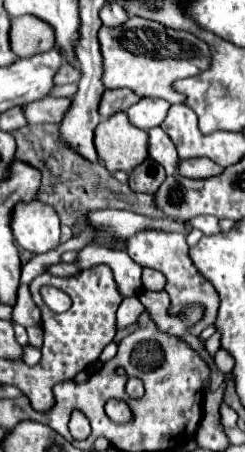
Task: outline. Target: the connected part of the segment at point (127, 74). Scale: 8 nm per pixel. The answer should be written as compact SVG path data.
M129 18L127 24L123 24L123 28L101 28L99 30L99 44L103 48L103 64L105 64L105 72L103 72L103 84L105 88L129 88L139 96L149 96L149 98L163 98L169 104L183 104L185 96L173 90L173 82L179 78L189 78L189 76L197 76L199 72L207 70L211 64L211 50L207 46L207 42L203 42L201 38L197 38L191 32L185 30L173 30L167 28L159 22L153 20L145 20L145 18Z

